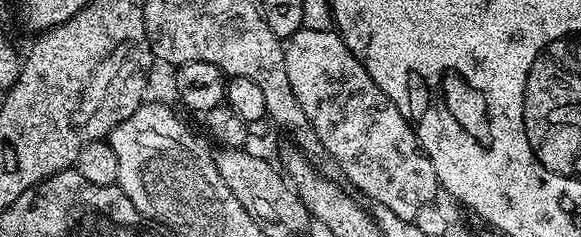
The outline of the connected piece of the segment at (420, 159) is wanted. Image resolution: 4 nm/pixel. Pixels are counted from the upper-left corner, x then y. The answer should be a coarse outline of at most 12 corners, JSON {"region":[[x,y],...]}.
{"region":[[304,27],[284,70],[322,151],[414,220],[436,170],[337,31]]}

